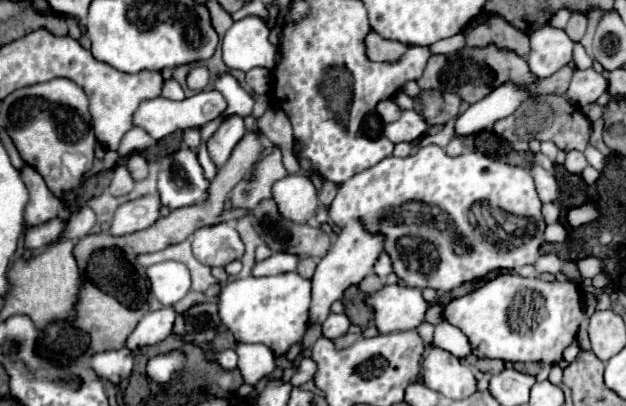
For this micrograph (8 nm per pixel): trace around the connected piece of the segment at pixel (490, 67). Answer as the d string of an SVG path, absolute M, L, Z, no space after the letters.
M488 44L484 48L462 48L460 52L450 54L450 56L430 56L424 74L420 76L420 80L416 80L416 84L420 86L420 90L434 88L434 90L442 90L442 92L454 92L464 102L474 104L506 82L526 88L532 96L534 94L536 96L538 94L566 94L570 78L572 78L572 68L564 66L556 74L540 80L538 76L534 76L530 72L526 58L518 56L514 50L504 50L504 48L498 48L496 44Z

